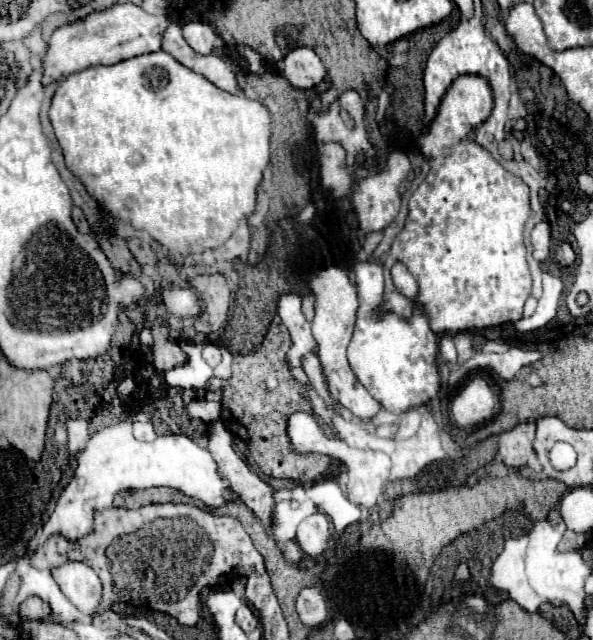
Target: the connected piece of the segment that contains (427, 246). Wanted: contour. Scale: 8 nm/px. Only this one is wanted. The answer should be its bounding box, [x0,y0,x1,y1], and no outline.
[384,75,532,333]

